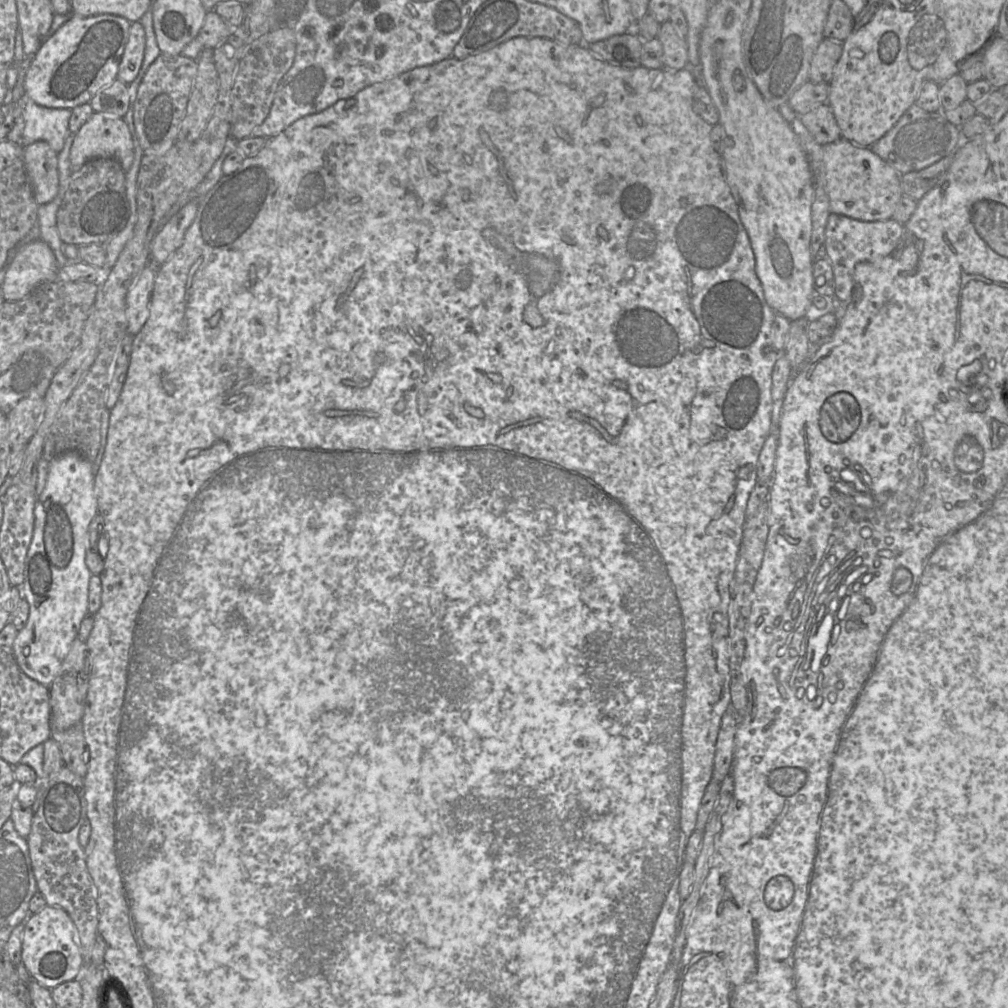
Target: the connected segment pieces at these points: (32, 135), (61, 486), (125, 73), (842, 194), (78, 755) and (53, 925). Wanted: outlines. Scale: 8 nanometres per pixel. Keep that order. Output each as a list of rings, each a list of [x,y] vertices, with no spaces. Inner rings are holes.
[[[26,94],[19,103],[25,121],[21,144],[25,147],[35,141],[44,141],[59,153],[70,133],[68,124],[71,110],[40,106]]]
[[[67,451],[52,458],[48,465],[48,474],[45,487],[43,491],[38,495],[38,499],[35,506],[34,531],[25,560],[24,581],[22,585],[17,587],[21,596],[26,600],[26,602],[29,605],[29,618],[25,627],[18,631],[13,645],[16,662],[20,669],[23,671],[23,673],[46,687],[50,687],[56,679],[56,677],[58,676],[62,663],[66,655],[68,654],[72,646],[72,643],[78,637],[78,631],[82,620],[84,619],[84,617],[89,615],[88,585],[92,573],[86,566],[85,555],[87,548],[87,535],[89,532],[89,526],[98,514],[99,506],[95,492],[95,469],[92,463],[89,462],[82,454],[80,454],[77,451]]]
[[[131,23],[129,37],[118,67],[117,78],[129,85],[138,75],[144,59],[145,31],[141,23]]]
[[[846,139],[823,145],[824,186],[831,213],[864,221],[891,219],[902,197],[900,173],[869,147],[858,146]]]
[[[81,725],[64,731],[51,728],[51,738],[58,743],[65,766],[84,778],[88,770],[89,749]]]
[[[46,906],[25,921],[21,960],[32,979],[50,990],[76,980],[83,962],[78,931],[70,916],[60,907]]]

